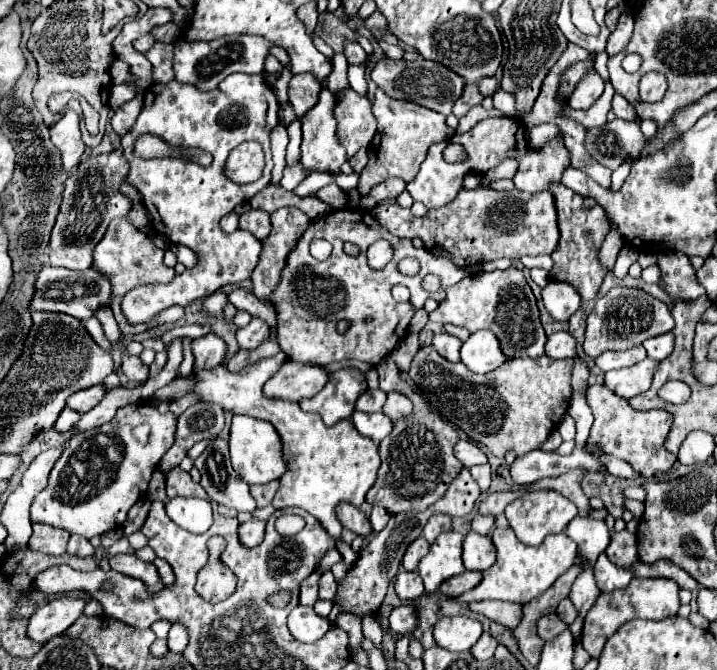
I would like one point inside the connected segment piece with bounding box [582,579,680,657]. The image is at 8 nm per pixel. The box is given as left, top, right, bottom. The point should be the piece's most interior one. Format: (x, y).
(657, 599)

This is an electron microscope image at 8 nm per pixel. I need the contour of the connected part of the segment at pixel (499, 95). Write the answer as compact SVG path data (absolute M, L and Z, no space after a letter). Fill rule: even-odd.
M499 89L492 97L494 107L505 115L515 115L516 101L514 95Z

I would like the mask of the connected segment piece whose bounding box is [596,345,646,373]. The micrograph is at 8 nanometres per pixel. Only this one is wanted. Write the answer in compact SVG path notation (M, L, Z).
M636 345L636 347L626 349L626 351L606 351L596 359L596 365L606 373L610 369L630 367L642 359L646 359L646 349L642 345Z

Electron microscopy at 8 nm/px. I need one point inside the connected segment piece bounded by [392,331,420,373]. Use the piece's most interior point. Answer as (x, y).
(407, 349)

